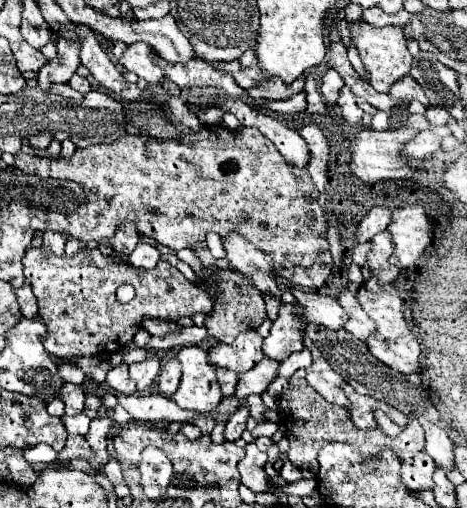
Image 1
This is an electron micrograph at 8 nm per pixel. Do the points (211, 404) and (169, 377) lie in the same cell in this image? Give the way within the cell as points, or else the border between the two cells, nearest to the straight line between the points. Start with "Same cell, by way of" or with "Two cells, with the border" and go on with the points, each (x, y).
Two cells, with the border (173, 398), (173, 395), (179, 388), (180, 378), (182, 377), (182, 368), (180, 368), (180, 363), (176, 360), (176, 357)

